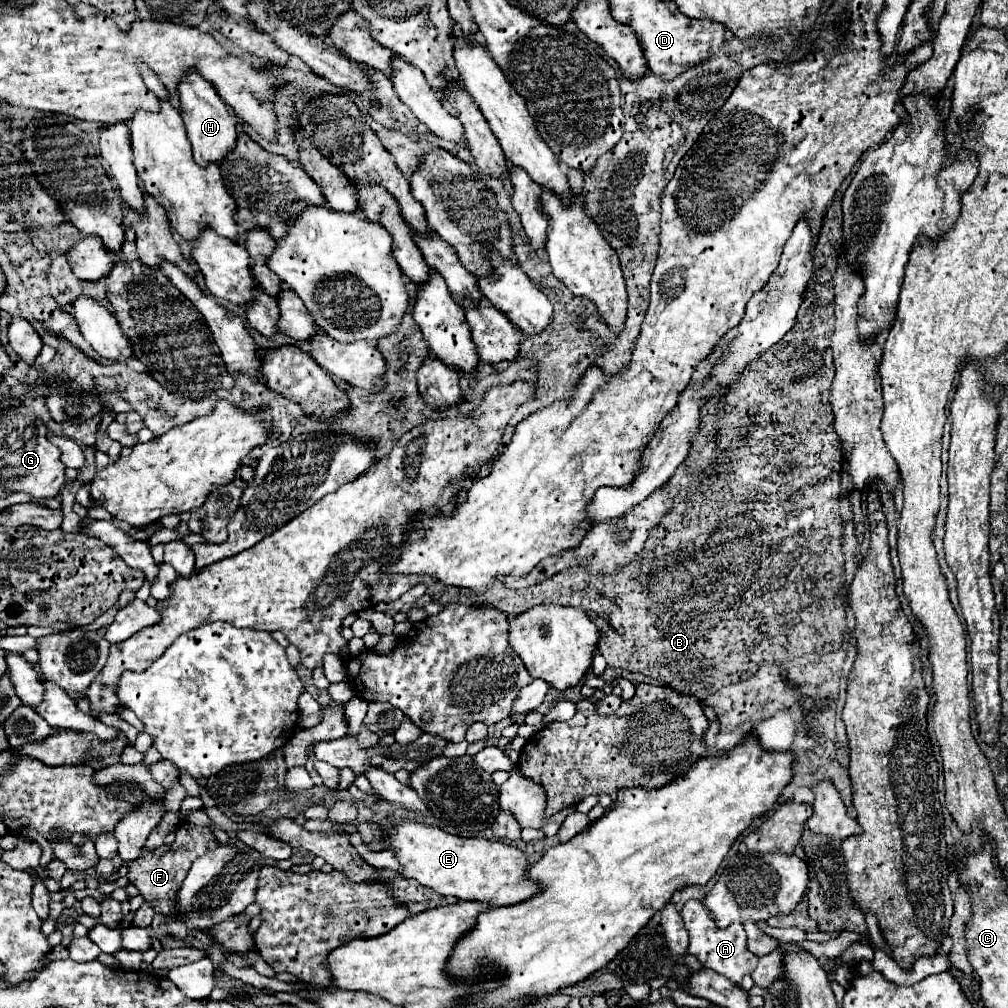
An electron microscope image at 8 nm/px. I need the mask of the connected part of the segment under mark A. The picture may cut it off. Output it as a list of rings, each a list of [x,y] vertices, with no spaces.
[[[687,901],[681,911],[681,917],[683,917],[685,929],[689,931],[689,953],[695,955],[703,963],[703,967],[713,969],[713,971],[725,975],[727,979],[733,979],[735,983],[739,983],[743,975],[753,973],[753,969],[757,965],[757,955],[749,953],[747,935],[745,935],[745,929],[741,923],[733,923],[727,929],[719,929],[713,921],[711,911],[699,901]]]

